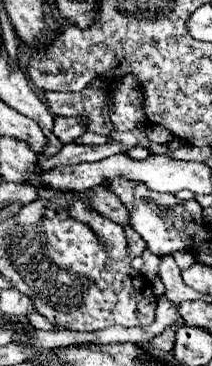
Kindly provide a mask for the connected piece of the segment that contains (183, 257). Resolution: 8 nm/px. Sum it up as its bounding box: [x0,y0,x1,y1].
[172,250,195,270]

